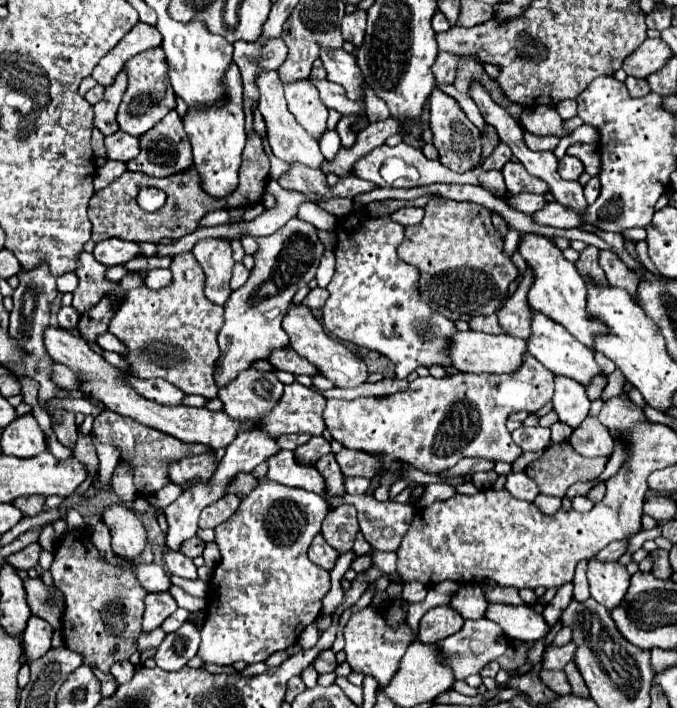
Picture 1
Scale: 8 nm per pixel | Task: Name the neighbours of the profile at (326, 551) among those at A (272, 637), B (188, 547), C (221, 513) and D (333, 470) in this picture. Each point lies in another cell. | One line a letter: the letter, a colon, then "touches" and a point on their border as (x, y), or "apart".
A: touches (309, 557)
B: apart
C: apart
D: apart

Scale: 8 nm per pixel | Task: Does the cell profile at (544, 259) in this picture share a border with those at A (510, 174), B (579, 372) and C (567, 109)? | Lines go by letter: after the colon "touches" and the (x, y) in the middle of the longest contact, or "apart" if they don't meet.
A: apart
B: touches (562, 325)
C: apart

